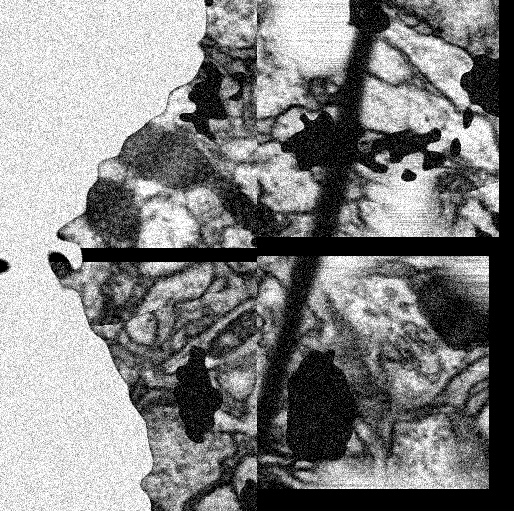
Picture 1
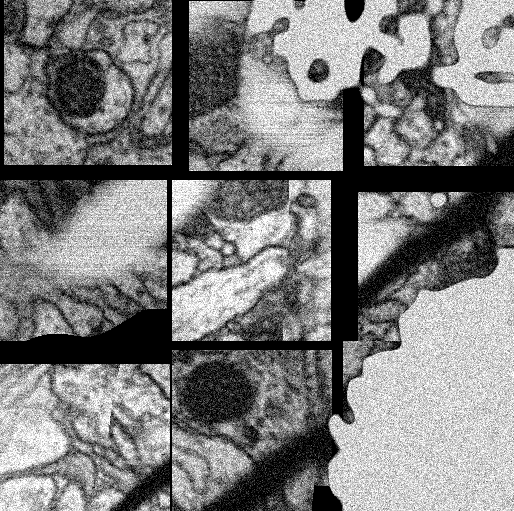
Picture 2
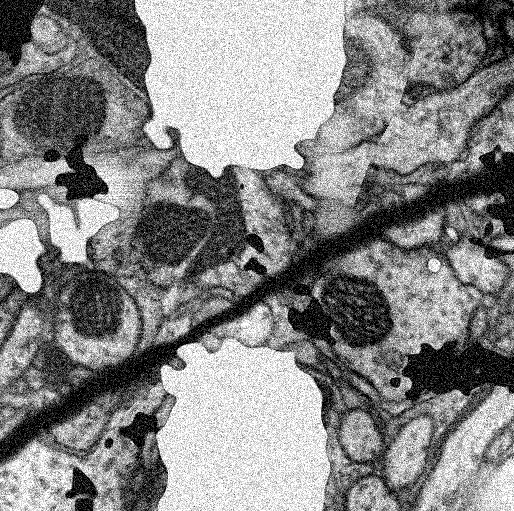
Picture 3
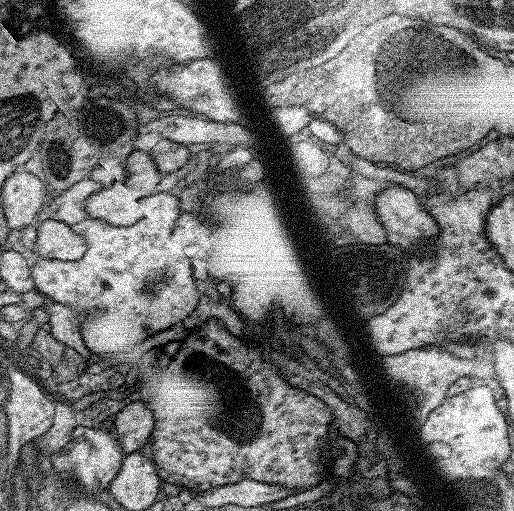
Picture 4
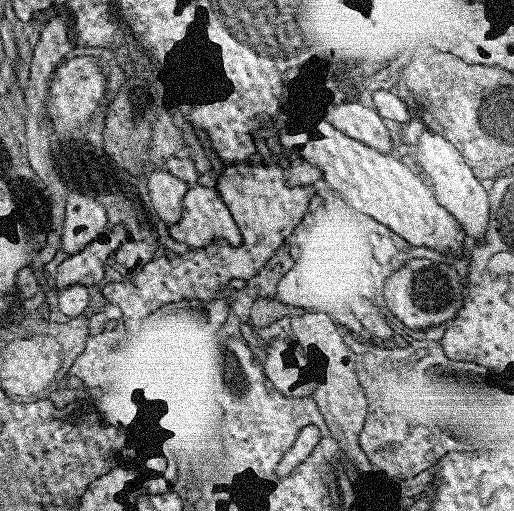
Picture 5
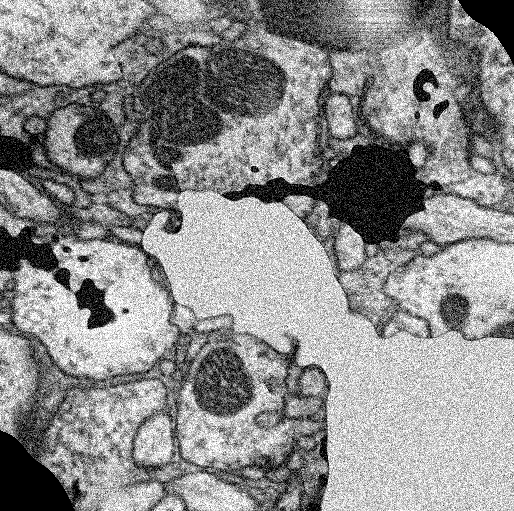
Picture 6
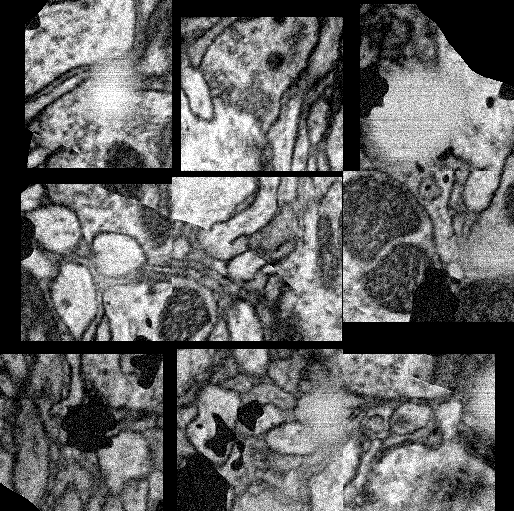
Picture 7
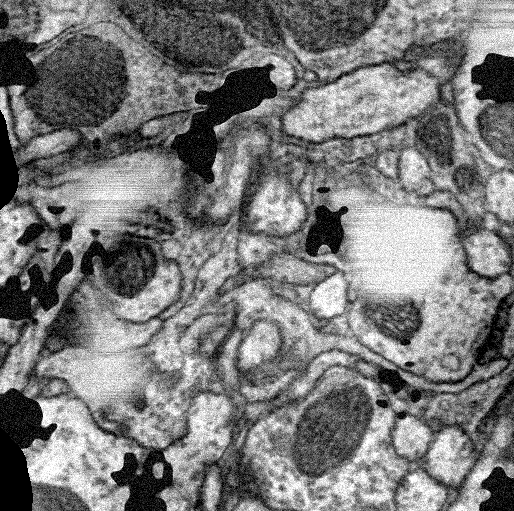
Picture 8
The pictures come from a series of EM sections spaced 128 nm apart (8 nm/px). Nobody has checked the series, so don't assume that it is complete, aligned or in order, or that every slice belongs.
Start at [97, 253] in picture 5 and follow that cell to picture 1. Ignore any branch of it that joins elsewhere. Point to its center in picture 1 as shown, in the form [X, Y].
[187, 285]

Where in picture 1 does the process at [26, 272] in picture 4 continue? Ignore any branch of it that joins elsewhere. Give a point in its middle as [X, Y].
[140, 327]

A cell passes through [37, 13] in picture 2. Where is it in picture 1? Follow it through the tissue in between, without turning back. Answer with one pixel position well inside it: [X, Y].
[449, 68]

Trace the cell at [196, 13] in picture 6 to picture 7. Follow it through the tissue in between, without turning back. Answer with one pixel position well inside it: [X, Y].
[483, 180]

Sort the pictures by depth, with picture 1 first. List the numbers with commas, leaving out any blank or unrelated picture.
1, 5, 2, 4, 8, 3, 7, 6

